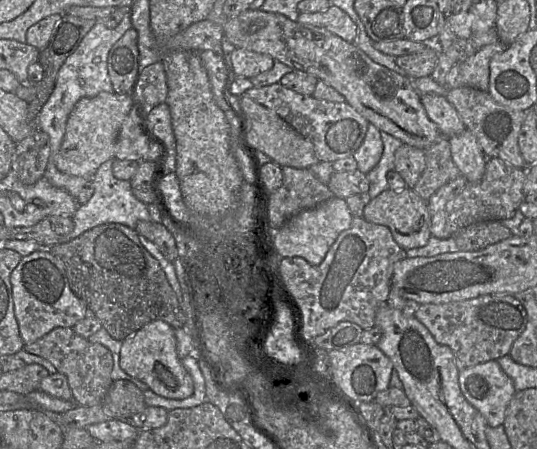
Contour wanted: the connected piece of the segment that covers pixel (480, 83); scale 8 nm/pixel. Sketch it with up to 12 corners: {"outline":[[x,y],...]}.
{"outline":[[497,41],[460,62],[458,85],[488,92],[490,60]]}

